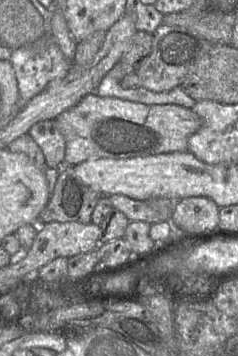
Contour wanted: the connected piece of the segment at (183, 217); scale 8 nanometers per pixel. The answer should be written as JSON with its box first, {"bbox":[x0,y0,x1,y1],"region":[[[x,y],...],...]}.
{"bbox":[171,197,219,232],"region":[[[207,197],[179,200],[171,217],[173,225],[185,232],[202,232],[219,224],[219,206]]]}

